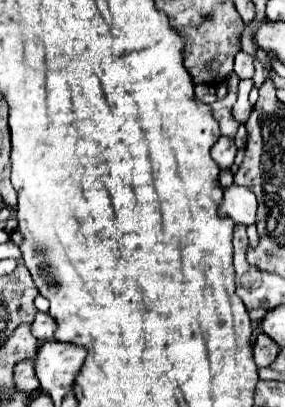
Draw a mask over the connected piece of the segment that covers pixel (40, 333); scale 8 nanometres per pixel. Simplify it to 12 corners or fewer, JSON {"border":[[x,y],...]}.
{"border":[[37,313],[31,331],[39,341],[53,341],[55,321]]}

